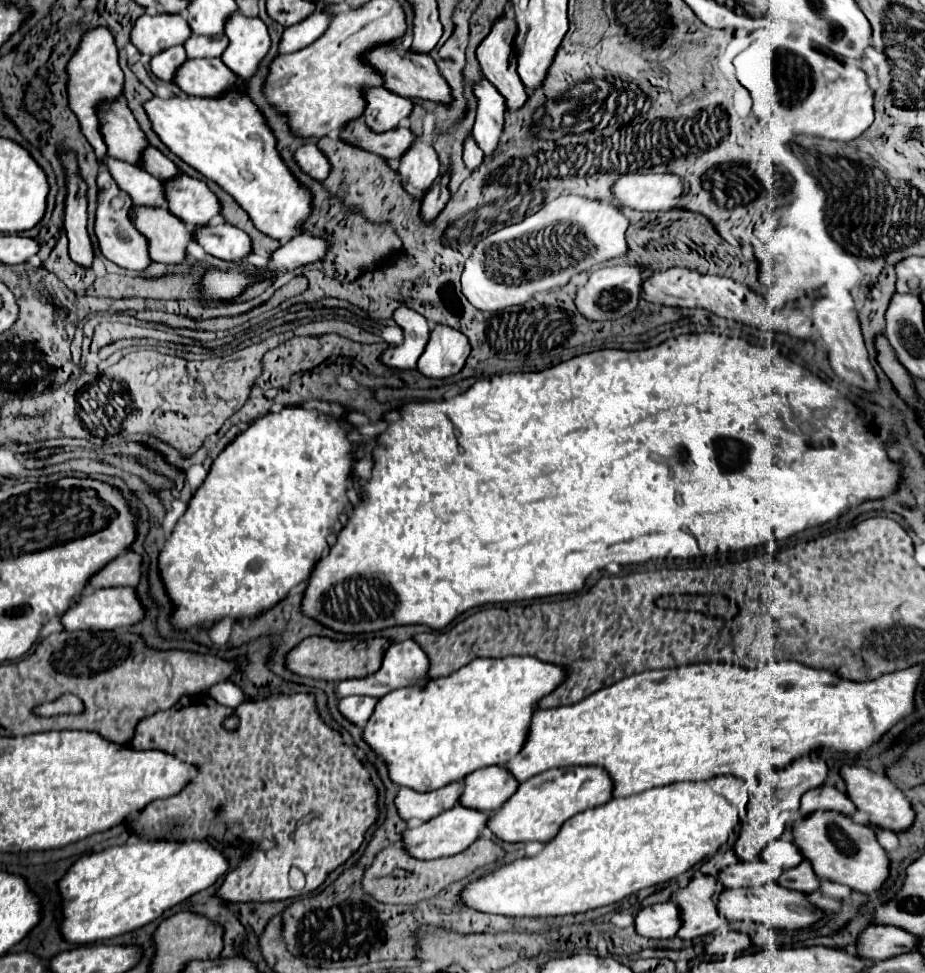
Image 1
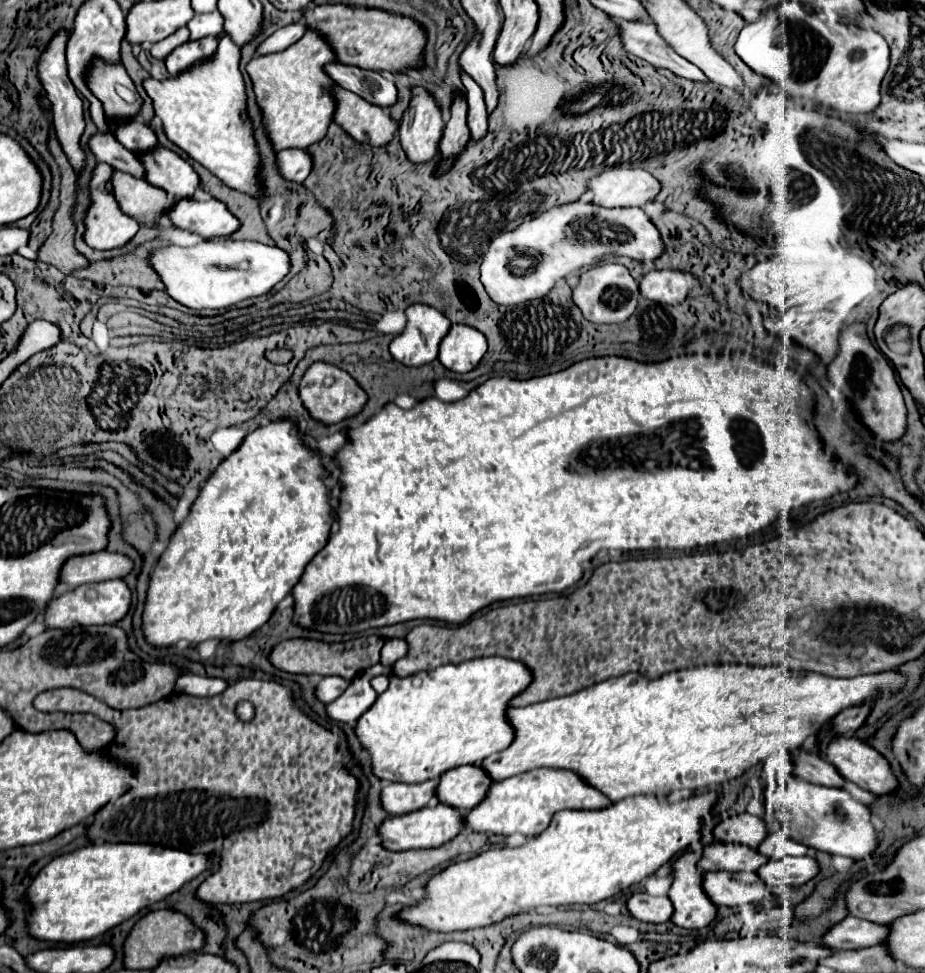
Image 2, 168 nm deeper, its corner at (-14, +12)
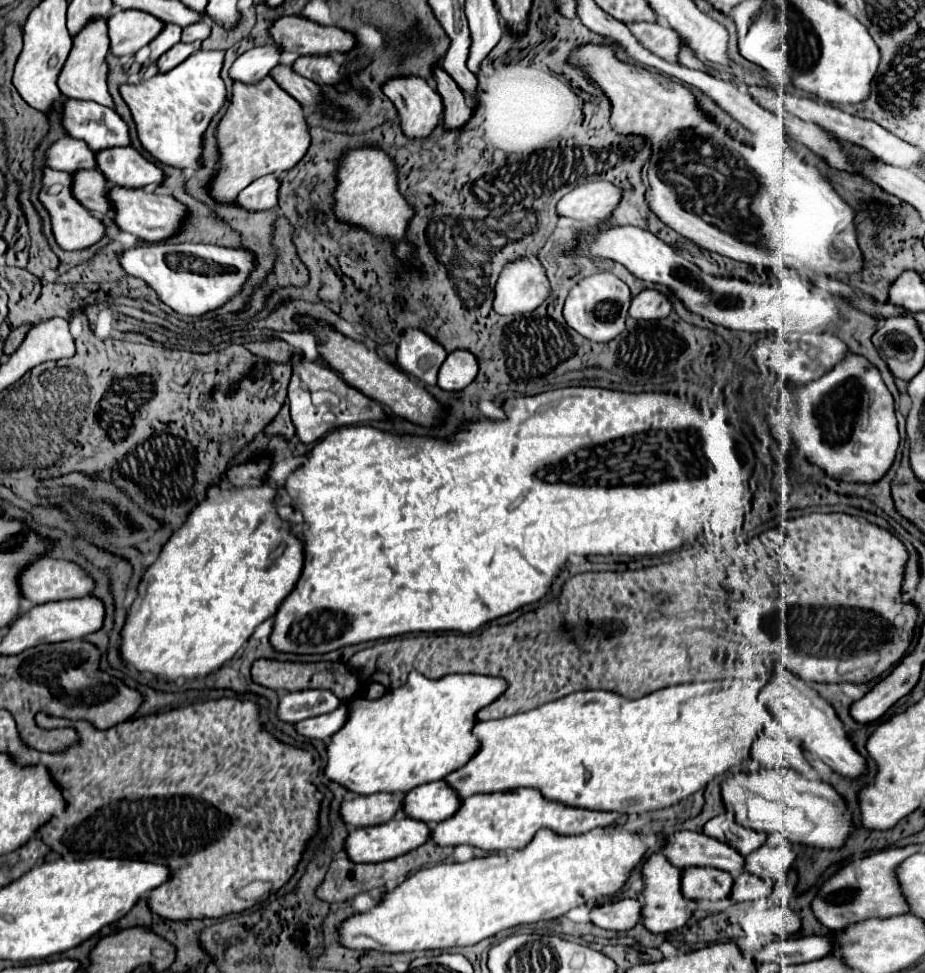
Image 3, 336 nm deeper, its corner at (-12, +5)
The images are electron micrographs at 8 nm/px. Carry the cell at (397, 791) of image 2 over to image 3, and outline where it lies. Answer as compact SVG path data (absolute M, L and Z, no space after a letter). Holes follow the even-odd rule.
M375 793L369 797L349 795L343 799L339 815L349 829L379 825L399 815L401 803L403 803L403 795L393 795L393 793Z

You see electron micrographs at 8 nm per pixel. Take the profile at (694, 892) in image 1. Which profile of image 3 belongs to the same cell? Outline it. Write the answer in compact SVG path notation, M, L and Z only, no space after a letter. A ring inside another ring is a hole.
M649 853L641 863L641 875L643 875L643 907L641 907L641 925L653 933L669 933L683 929L687 925L687 899L681 895L681 871L675 869L663 855Z

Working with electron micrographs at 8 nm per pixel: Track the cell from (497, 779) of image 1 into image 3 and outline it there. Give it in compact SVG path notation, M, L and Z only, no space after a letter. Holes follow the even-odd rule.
M445 781L425 783L405 795L403 815L427 825L435 825L449 819L457 811L457 805L461 805L461 801Z

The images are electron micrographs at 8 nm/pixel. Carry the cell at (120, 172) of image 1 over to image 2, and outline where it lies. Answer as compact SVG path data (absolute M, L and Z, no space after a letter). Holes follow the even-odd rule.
M97 132L89 144L91 144L91 152L97 156L99 162L107 162L115 170L127 172L135 178L145 178L145 168L141 158L135 152L127 150L123 144L119 144L119 140L115 140L113 134Z

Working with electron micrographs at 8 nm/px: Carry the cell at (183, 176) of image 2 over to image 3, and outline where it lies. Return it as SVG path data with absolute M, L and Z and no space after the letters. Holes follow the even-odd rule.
M111 147L97 151L95 163L109 185L137 189L147 185L161 185L163 181L163 171L133 147Z

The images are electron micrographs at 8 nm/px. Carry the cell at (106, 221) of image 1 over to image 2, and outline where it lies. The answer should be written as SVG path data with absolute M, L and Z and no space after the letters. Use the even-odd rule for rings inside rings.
M99 162L95 172L93 172L93 180L91 180L91 200L93 200L93 206L89 208L87 212L87 218L85 218L85 242L91 246L91 248L97 248L97 250L111 250L111 248L121 248L125 244L129 244L133 240L133 236L137 234L139 230L139 224L137 220L133 220L131 216L123 214L123 210L119 208L117 200L115 200L115 194L111 190L111 176L113 176L113 168L105 162Z

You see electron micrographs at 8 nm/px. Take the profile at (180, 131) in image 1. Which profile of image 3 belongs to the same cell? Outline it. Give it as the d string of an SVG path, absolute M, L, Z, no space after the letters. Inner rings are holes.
M197 51L173 71L119 87L123 101L131 109L143 149L157 161L177 169L199 169L201 135L211 117L223 107L227 95L225 83L219 77L223 55L223 51Z

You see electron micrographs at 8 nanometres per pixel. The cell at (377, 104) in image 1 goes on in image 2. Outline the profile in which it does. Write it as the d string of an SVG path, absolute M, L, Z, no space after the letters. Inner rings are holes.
M331 64L327 66L327 70L331 72L331 76L335 76L335 80L339 80L339 86L363 96L367 102L375 106L391 108L399 100L399 90L395 82L383 78L379 72L345 64Z

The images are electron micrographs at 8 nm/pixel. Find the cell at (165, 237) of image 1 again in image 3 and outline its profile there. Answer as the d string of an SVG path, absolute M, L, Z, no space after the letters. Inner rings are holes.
M75 171L71 175L71 195L93 215L109 215L109 201L105 201L105 191L107 191L105 177L95 171Z

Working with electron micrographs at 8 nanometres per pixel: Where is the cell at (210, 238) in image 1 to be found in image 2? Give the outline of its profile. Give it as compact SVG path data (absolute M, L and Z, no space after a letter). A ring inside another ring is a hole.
M215 198L179 200L175 206L177 208L171 208L167 218L181 230L195 232L205 240L231 236L241 228L239 218L233 216L227 206Z

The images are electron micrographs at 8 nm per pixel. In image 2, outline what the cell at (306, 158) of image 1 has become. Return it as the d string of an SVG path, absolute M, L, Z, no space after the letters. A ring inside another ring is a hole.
M285 148L277 156L279 156L281 174L287 180L303 182L313 170L313 156L307 148Z

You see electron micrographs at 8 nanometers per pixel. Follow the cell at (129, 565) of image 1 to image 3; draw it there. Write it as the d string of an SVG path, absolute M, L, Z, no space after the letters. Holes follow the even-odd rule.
M37 559L19 573L21 597L31 605L85 597L93 589L93 579L75 563L59 559Z

